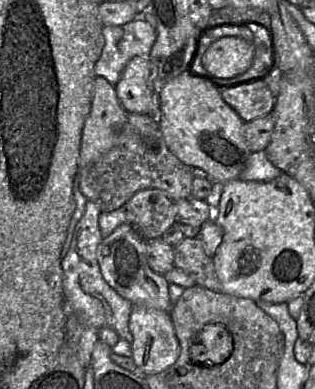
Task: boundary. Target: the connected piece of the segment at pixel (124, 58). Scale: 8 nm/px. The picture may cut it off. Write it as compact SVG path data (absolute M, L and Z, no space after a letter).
M142 19L103 28L104 45L95 64L95 76L115 85L125 67L135 57L149 57L156 41L156 28Z

